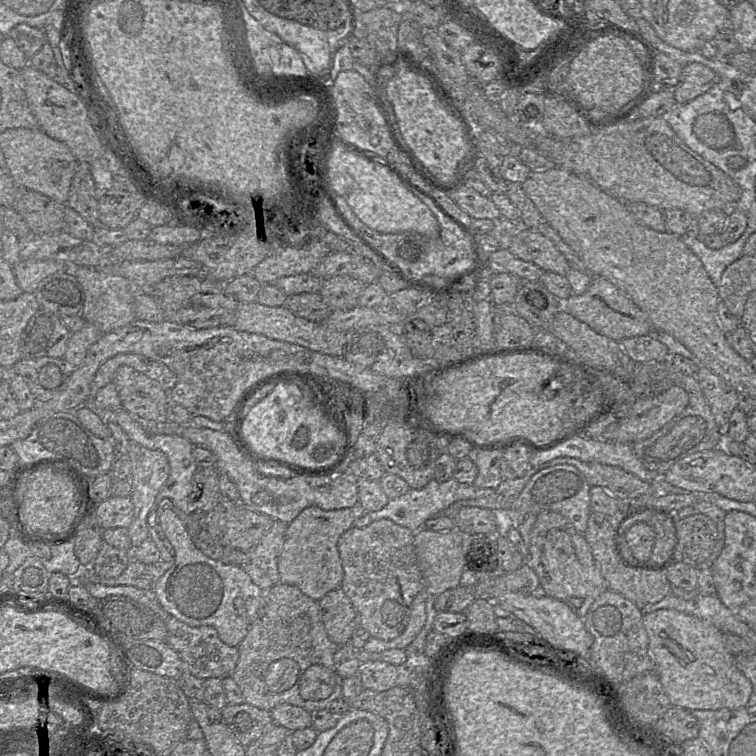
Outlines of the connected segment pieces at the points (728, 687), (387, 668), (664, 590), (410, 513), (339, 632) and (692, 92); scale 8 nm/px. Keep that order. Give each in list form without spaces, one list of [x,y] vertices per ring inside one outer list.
[[[673,609],[643,615],[648,650],[671,706],[687,710],[735,710],[749,700],[752,685],[736,667],[735,656],[725,647],[723,632],[709,621]]]
[[[381,660],[361,663],[358,676],[363,688],[376,692],[386,691],[395,687],[397,666]]]
[[[591,512],[584,538],[590,547],[593,559],[601,575],[608,583],[608,588],[633,602],[640,610],[648,604],[662,600],[671,591],[671,584],[664,571],[647,571],[624,566],[618,559],[613,544],[613,520],[599,513]]]
[[[453,477],[444,482],[438,482],[432,479],[422,489],[409,489],[409,491],[402,496],[390,499],[382,509],[367,512],[367,514],[372,521],[389,519],[402,527],[408,528],[412,532],[417,532],[424,527],[427,520],[443,514],[453,503],[460,500],[487,497],[493,494],[494,490],[495,489],[491,488],[478,488],[474,484],[460,483]]]
[[[341,588],[327,592],[318,601],[320,616],[329,639],[337,646],[350,642],[358,615]]]
[[[703,64],[683,65],[681,80],[673,89],[677,104],[694,100],[709,91],[719,80],[719,75]]]

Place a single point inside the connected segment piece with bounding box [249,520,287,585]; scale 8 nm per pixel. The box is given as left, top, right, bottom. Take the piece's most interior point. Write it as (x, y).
(265, 555)

